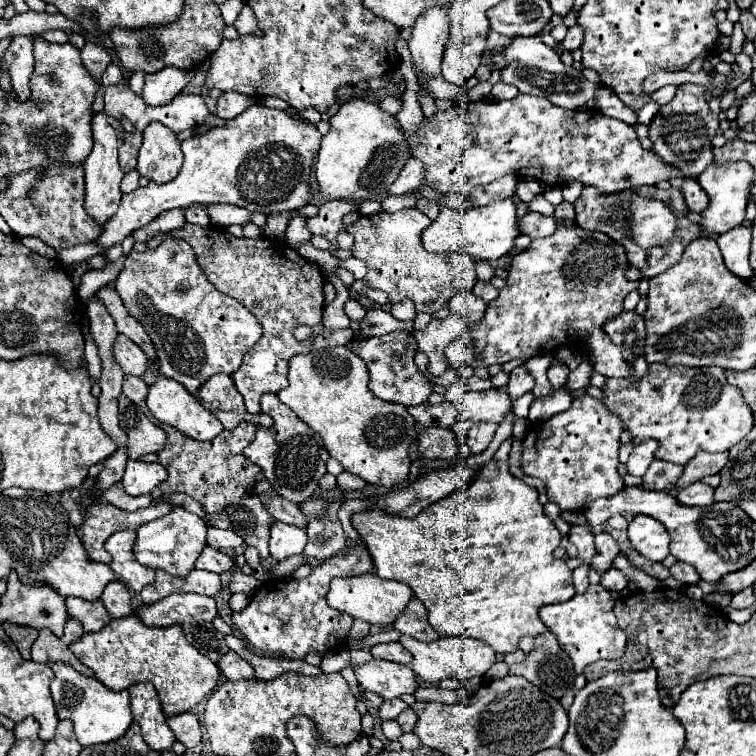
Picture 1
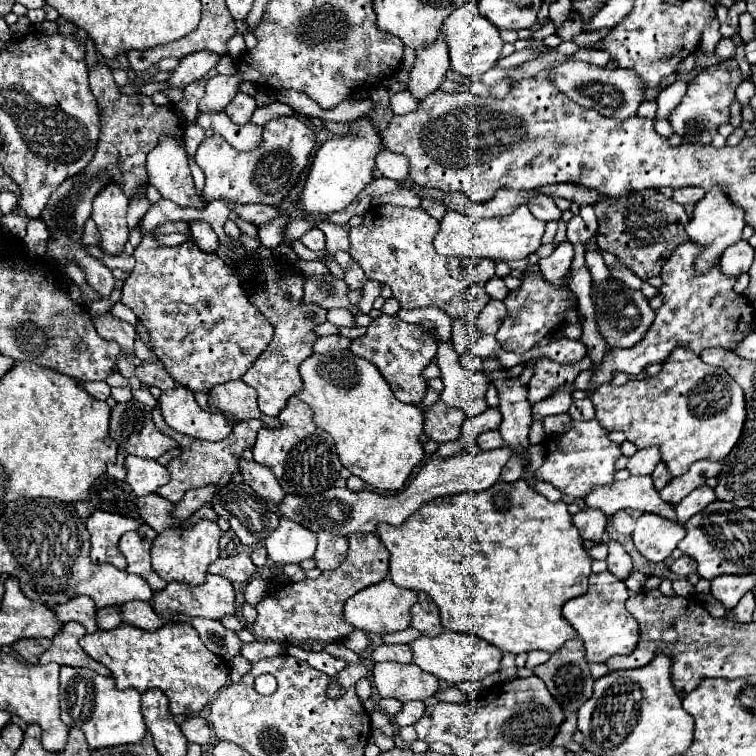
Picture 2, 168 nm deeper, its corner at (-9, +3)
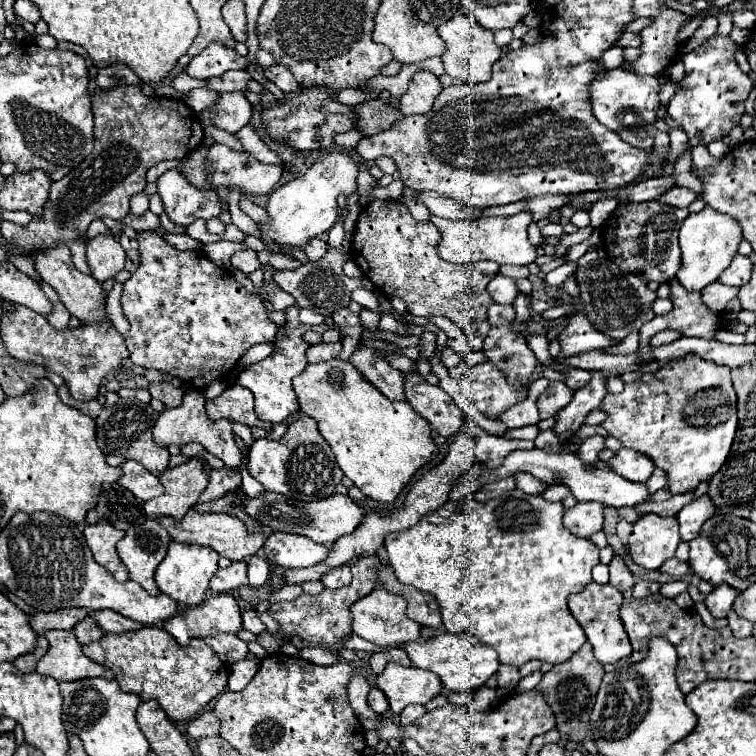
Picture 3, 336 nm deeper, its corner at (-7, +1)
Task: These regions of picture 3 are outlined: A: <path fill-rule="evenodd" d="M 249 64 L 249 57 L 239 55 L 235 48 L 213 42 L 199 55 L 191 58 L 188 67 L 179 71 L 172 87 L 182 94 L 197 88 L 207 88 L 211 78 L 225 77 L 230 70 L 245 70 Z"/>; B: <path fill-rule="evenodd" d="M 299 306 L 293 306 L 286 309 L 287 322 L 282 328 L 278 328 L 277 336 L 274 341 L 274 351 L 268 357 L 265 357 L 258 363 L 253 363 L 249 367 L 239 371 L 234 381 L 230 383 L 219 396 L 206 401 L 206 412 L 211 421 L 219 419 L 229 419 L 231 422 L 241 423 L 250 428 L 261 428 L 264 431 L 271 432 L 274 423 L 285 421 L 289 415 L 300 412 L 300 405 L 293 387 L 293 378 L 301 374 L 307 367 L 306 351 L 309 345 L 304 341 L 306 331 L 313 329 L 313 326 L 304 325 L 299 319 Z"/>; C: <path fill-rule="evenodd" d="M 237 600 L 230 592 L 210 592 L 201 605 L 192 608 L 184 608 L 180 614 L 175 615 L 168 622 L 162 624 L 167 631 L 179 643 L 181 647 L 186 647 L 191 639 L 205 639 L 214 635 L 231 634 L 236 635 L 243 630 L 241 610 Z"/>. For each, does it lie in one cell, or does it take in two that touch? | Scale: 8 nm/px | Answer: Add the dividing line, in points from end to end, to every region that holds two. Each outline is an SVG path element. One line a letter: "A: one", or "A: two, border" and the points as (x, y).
A: two, border (182, 70), (195, 78), (205, 78), (207, 80)
B: two, border (234, 381), (245, 387), (252, 394), (254, 413), (262, 420), (272, 424)
C: one

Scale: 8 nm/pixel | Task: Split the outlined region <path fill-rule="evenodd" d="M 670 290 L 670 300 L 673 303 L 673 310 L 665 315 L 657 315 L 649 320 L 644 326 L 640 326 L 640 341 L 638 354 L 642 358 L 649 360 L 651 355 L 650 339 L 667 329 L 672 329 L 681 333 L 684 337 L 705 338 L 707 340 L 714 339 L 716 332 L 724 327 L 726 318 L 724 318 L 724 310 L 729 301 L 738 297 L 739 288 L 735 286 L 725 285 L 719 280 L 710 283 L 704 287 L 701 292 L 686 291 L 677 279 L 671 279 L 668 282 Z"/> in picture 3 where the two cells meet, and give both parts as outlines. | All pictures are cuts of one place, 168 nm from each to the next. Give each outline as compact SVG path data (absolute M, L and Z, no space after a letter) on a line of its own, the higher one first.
M671 279L668 283L671 288L670 300L673 303L673 310L665 315L657 315L645 323L644 326L640 326L638 354L646 360L649 360L651 348L653 348L652 345L650 345L650 339L656 335L656 333L672 329L672 331L679 332L684 337L705 338L710 340L714 339L716 332L725 326L726 318L724 318L724 314L709 311L706 305L703 304L701 292L686 291L677 279Z
M717 280L701 290L701 298L709 311L723 313L727 303L738 297L738 291L738 287L725 285Z

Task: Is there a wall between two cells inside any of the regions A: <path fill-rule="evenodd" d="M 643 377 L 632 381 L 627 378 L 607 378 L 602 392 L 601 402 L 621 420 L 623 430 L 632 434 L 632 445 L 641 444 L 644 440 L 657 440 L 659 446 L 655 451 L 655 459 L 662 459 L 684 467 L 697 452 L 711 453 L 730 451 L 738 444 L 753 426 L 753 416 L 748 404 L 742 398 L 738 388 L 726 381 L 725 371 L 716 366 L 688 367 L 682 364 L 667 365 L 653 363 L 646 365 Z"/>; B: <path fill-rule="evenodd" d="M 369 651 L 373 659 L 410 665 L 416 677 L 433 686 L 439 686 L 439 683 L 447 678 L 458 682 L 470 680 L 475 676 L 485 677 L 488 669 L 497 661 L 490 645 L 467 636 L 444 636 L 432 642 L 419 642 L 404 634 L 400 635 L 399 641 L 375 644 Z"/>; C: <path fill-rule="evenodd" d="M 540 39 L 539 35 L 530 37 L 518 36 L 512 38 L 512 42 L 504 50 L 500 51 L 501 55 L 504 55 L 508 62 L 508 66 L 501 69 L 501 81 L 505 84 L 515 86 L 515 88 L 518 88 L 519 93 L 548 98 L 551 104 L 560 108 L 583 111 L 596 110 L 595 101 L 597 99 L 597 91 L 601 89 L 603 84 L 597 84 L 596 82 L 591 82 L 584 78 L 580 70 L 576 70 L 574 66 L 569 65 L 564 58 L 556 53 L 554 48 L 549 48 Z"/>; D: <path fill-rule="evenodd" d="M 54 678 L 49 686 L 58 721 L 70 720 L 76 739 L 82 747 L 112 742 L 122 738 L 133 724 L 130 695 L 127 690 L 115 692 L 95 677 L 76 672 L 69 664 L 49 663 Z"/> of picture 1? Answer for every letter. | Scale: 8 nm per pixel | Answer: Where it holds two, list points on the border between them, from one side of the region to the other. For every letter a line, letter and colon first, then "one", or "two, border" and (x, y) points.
A: one
B: two, border (399, 641), (411, 656), (409, 664)
C: one
D: one

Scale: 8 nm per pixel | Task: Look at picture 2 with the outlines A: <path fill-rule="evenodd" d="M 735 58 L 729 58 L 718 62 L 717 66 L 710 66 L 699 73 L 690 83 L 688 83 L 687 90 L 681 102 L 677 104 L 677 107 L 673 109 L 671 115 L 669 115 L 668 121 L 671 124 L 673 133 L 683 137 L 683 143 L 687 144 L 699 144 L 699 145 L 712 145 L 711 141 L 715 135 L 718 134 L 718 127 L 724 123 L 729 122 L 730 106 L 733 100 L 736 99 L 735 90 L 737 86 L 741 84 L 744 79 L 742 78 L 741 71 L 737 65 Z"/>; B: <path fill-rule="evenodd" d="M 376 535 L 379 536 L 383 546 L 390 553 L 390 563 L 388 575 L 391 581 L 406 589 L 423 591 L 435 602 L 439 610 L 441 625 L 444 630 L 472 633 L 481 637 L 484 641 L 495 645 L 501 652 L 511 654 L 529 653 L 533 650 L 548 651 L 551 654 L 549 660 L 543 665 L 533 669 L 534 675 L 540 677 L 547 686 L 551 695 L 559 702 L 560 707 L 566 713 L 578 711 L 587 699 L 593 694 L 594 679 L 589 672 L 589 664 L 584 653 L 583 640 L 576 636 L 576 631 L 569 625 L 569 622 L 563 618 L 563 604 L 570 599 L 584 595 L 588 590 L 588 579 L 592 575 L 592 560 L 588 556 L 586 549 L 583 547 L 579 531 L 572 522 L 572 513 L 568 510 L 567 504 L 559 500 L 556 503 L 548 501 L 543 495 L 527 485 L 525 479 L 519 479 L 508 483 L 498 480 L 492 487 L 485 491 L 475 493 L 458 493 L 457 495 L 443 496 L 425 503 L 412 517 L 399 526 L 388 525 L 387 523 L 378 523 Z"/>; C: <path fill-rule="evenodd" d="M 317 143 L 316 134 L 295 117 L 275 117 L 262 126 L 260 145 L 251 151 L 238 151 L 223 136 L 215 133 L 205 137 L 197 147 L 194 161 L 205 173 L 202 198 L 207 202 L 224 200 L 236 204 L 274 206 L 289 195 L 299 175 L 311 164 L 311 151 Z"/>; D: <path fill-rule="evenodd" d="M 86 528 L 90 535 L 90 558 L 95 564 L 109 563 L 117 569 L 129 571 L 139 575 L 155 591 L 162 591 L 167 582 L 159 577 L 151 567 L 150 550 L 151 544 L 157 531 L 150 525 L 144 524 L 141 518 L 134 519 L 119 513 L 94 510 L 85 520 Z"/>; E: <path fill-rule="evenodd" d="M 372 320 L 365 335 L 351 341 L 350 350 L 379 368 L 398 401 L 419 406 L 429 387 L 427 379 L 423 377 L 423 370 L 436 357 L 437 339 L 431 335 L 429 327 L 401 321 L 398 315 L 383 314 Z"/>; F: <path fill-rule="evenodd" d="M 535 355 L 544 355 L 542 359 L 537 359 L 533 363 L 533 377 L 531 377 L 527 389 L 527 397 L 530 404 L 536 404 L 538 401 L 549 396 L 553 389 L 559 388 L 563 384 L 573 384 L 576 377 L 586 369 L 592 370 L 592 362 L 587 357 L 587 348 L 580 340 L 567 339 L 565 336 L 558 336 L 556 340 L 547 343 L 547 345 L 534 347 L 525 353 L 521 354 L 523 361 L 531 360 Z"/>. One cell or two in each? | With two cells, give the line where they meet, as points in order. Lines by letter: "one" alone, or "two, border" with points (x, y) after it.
A: one
B: two, border (575, 636), (573, 635), (551, 654)
C: one
D: two, border (143, 524), (134, 530), (125, 532), (118, 541), (118, 548), (126, 561), (126, 569)
E: one
F: two, border (585, 355), (582, 359), (568, 364), (559, 364), (550, 358), (544, 357)

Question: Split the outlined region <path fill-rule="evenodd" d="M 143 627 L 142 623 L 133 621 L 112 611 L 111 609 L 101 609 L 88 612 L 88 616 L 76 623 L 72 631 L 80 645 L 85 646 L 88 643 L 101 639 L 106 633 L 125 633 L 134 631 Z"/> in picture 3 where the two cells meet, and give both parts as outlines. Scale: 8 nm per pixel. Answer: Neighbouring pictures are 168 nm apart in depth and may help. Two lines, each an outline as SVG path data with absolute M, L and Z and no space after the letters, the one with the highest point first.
M111 609L88 612L88 616L93 618L93 621L97 623L96 627L104 631L104 634L125 633L143 627L142 623L133 621L133 619L129 619Z
M87 616L79 623L76 623L75 626L72 627L72 631L75 634L75 638L77 638L77 642L82 646L85 646L88 643L101 639L104 635L104 631L101 631L101 629L96 626L97 623L95 623L90 616Z

